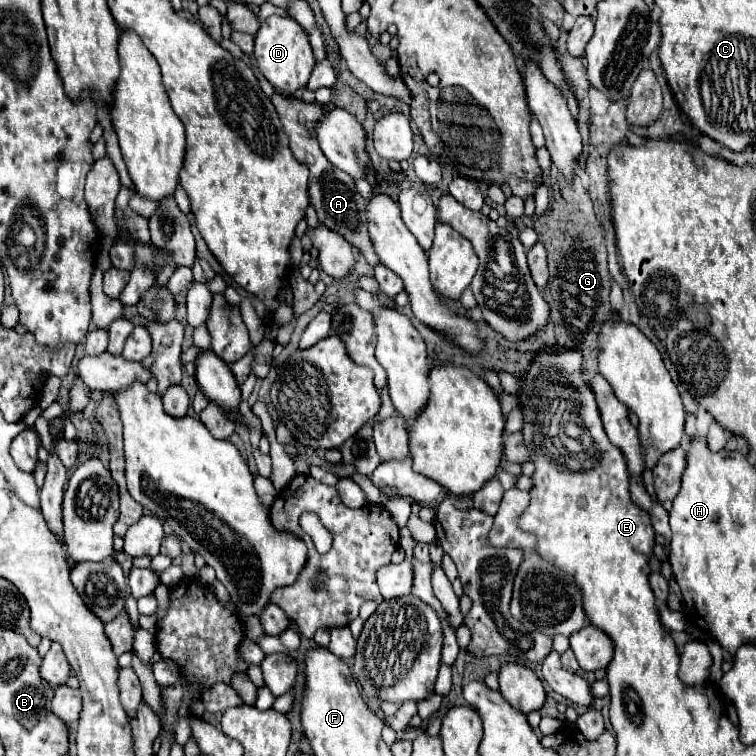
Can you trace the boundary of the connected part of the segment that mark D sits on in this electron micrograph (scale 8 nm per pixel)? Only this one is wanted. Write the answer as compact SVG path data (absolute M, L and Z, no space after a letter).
M273 15L261 23L261 27L255 35L253 57L257 59L259 71L267 77L267 81L283 93L295 93L297 89L303 89L315 67L315 57L313 57L307 33L291 17Z

